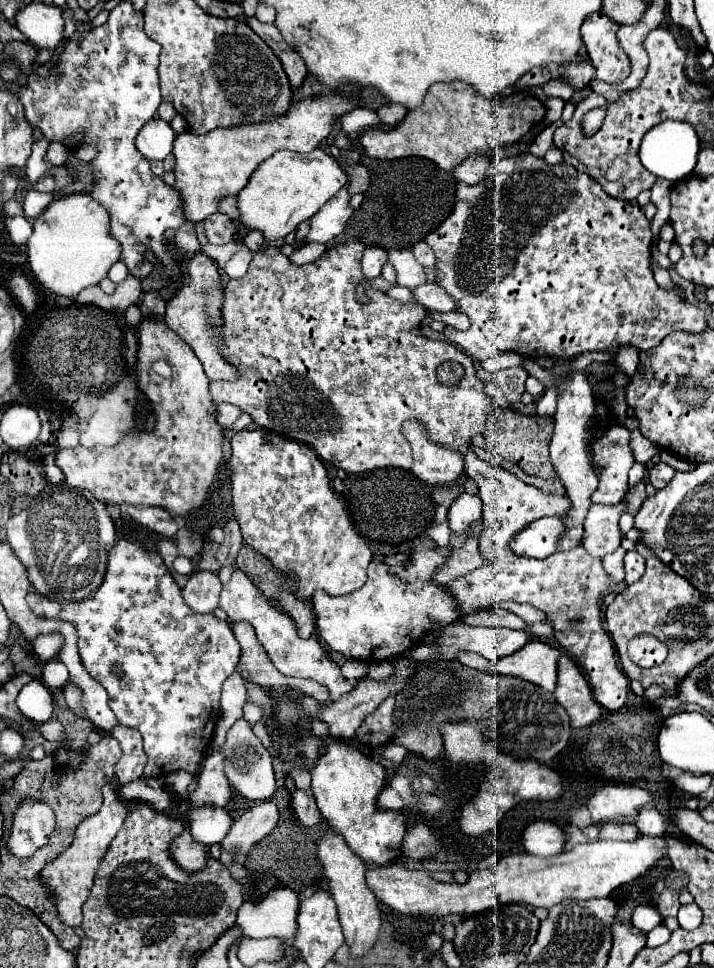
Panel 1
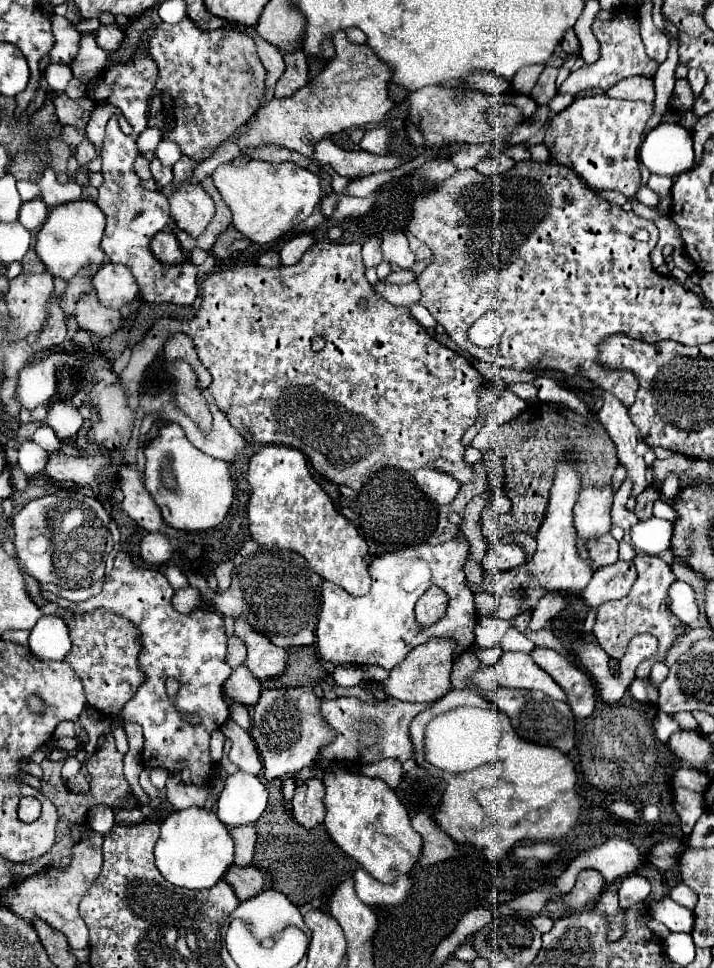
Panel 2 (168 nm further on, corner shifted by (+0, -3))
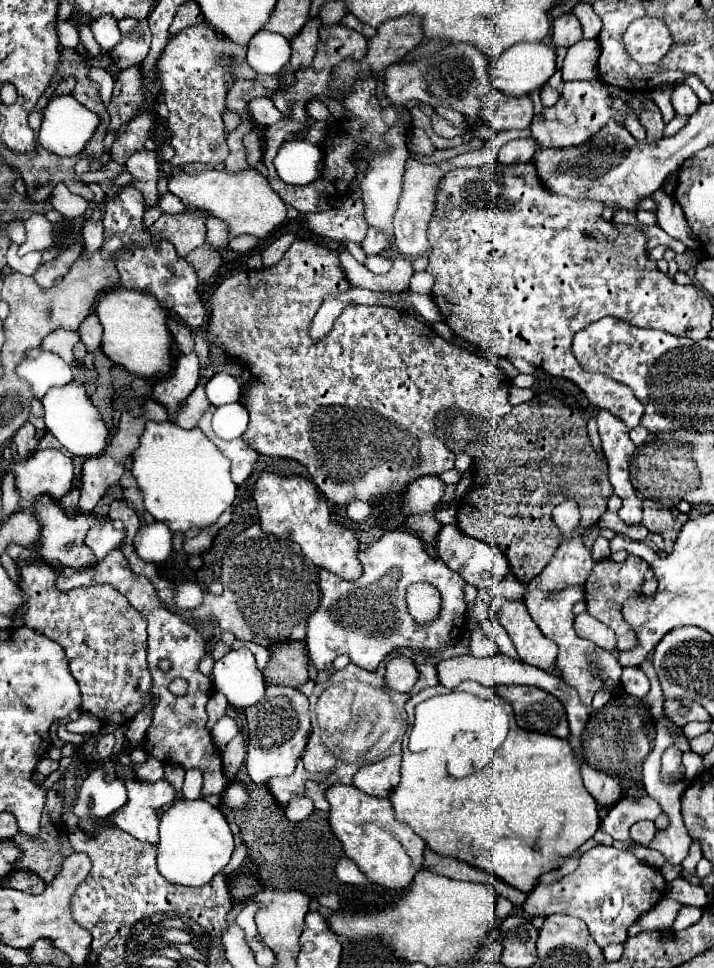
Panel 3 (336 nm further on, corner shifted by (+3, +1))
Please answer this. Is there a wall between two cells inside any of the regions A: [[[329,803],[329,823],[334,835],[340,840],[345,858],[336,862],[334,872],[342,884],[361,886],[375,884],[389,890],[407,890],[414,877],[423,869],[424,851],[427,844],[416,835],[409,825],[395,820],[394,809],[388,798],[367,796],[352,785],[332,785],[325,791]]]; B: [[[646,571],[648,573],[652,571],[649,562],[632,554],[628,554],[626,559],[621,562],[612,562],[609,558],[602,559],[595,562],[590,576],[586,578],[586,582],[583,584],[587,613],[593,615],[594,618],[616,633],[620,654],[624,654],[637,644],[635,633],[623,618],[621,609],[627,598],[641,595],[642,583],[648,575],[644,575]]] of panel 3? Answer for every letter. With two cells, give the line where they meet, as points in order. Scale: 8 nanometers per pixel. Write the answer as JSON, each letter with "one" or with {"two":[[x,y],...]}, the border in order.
{"A":{"two":[[345,858],[349,858],[361,870],[369,882]]},"B":"one"}

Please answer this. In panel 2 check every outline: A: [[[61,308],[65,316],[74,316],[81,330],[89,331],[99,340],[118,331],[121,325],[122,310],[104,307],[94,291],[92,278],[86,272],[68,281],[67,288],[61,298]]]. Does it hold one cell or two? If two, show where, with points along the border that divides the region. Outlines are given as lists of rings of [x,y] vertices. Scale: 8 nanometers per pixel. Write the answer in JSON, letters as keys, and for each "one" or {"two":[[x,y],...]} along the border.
{"A":{"two":[[93,289],[91,288],[85,292],[76,301],[74,315]]}}

